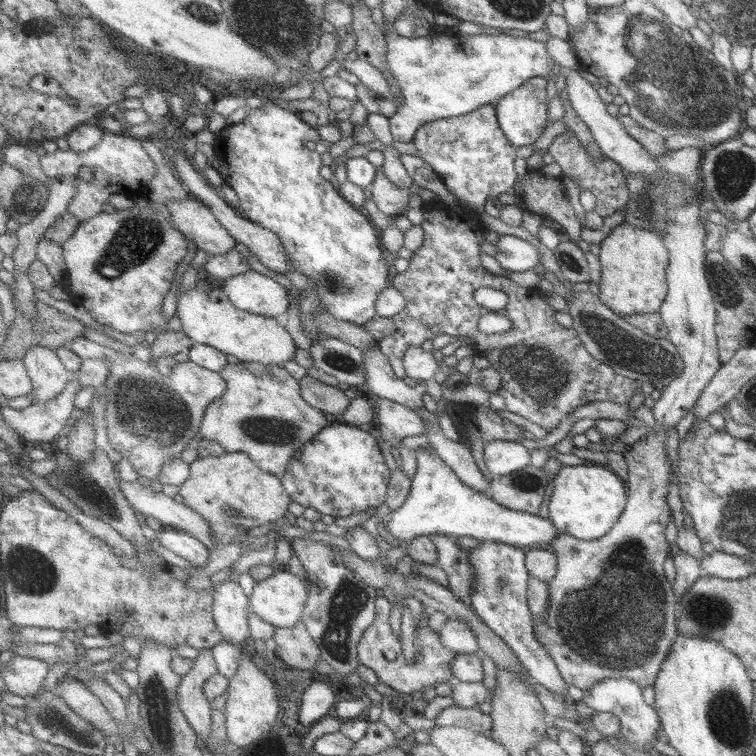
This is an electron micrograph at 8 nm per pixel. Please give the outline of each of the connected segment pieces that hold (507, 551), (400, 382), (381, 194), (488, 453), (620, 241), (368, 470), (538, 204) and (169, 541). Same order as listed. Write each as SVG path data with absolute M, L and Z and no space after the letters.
M479 541L478 546L469 551L474 562L472 605L479 619L510 647L531 682L562 698L568 695L567 686L556 663L535 635L534 618L527 603L529 573L525 568L525 553L520 547L503 542Z
M373 348L365 352L365 355L368 378L361 388L366 394L375 398L385 398L415 411L425 408L424 396L429 393L425 383L419 383L414 387L404 382L404 379L396 374L390 359L380 348Z
M380 167L377 180L373 184L373 199L388 216L397 218L403 216L409 210L412 192L409 188L400 188L384 174Z
M494 440L484 445L484 464L493 479L523 471L531 460L532 452L521 443Z
M623 221L602 241L598 258L601 264L601 279L594 289L604 306L619 316L654 314L660 310L667 293L665 270L669 258L657 232Z
M345 423L322 431L296 455L288 473L278 475L278 478L294 503L337 519L378 509L386 504L393 471L384 458L378 437Z
M537 170L533 174L526 173L518 181L520 190L510 191L518 199L521 209L533 212L543 218L549 218L564 227L572 244L578 246L581 230L580 224L561 177L543 175Z
M174 528L162 531L158 536L158 543L180 556L186 557L196 568L206 567L211 555L211 547L205 542L194 538L191 534Z

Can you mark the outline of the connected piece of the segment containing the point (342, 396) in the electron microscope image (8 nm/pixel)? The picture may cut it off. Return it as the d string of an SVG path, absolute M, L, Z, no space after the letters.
M306 375L301 379L303 395L308 403L330 414L344 414L351 405L351 399L344 389Z

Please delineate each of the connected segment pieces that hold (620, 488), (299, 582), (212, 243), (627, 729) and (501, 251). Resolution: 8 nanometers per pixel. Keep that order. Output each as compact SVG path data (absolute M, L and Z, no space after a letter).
M564 465L553 478L548 497L548 520L559 532L583 541L594 540L606 534L622 515L627 502L627 487L606 465Z
M278 572L268 580L255 584L255 591L251 595L252 613L258 613L266 622L277 628L292 628L305 616L305 610L310 598L307 582L292 572Z
M190 193L184 200L168 201L173 225L186 234L201 252L210 256L236 249L236 238L218 220L214 211Z
M611 678L598 682L584 691L581 698L586 706L596 712L608 712L618 717L619 733L626 738L632 748L640 752L648 752L653 748L659 734L660 722L656 709L650 707L642 698L642 687L629 678Z
M501 236L495 245L496 260L512 276L520 276L526 270L533 269L540 263L538 248L514 236Z

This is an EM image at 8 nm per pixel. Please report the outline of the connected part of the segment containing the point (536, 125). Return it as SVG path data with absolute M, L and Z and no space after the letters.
M534 77L525 84L515 89L513 93L506 94L498 104L495 105L499 126L514 146L526 146L540 138L548 122L547 79L545 77Z

